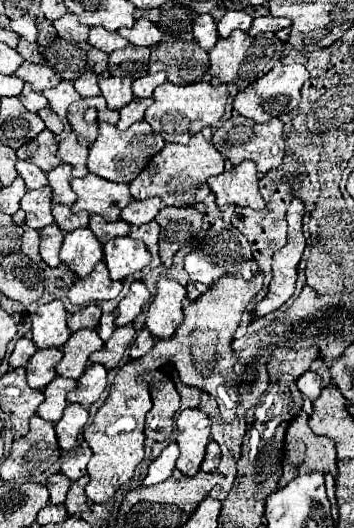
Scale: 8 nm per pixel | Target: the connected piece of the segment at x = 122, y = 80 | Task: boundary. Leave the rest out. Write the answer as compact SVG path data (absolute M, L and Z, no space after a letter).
M107 77L107 79L99 81L99 89L111 109L121 109L133 101L129 77Z

